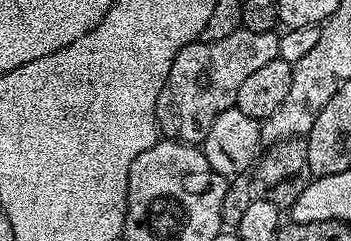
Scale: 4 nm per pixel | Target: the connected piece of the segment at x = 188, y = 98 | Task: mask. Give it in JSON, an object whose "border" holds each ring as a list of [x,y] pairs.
{"border":[[[247,30],[231,33],[231,37],[223,37],[219,41],[198,41],[189,43],[175,57],[171,65],[171,73],[159,93],[157,102],[157,129],[166,139],[175,139],[179,143],[199,145],[207,137],[215,117],[223,113],[223,109],[235,106],[239,97],[239,88],[246,77],[256,73],[267,61],[279,58],[279,41],[281,35],[277,31],[267,33],[251,33]]]}

